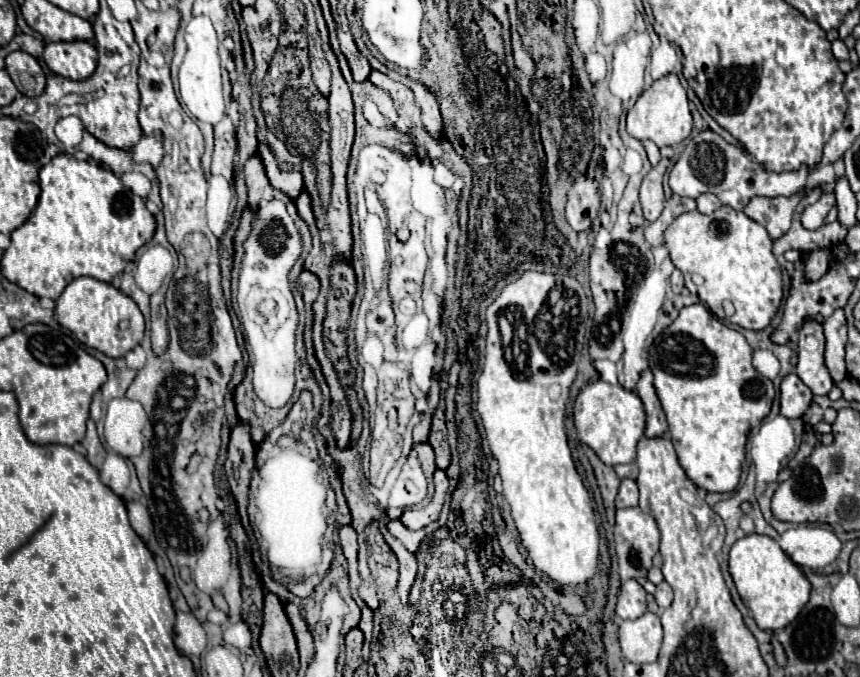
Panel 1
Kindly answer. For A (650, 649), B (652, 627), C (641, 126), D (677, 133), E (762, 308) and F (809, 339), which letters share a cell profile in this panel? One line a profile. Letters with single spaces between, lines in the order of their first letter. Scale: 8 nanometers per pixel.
A B
C D
E
F

